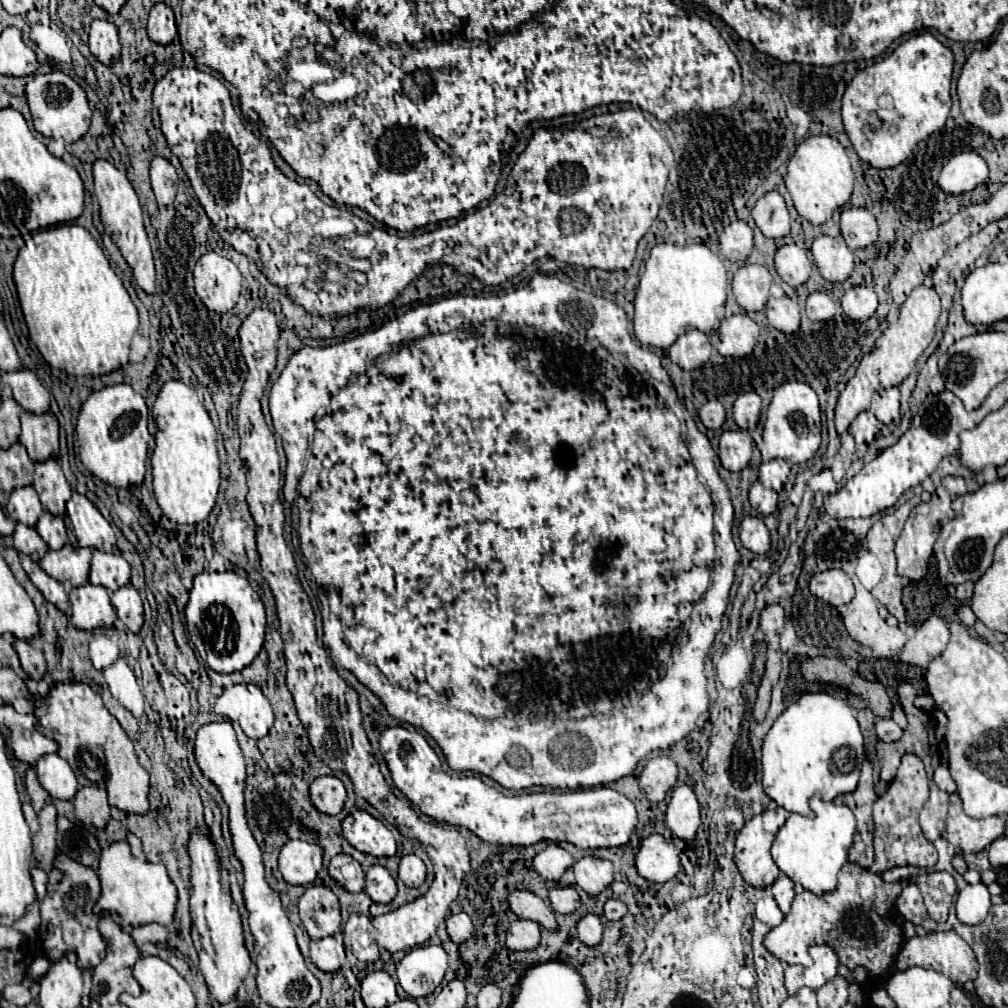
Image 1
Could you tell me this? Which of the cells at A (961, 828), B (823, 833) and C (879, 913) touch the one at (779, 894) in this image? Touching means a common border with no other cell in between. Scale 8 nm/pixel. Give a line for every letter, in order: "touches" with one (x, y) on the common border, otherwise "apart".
A: apart
B: touches (787, 876)
C: touches (791, 904)

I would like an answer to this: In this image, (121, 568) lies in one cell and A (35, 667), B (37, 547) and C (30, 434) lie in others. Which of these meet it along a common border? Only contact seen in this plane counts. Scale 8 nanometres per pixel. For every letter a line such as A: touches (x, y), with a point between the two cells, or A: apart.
A: apart
B: apart
C: apart

